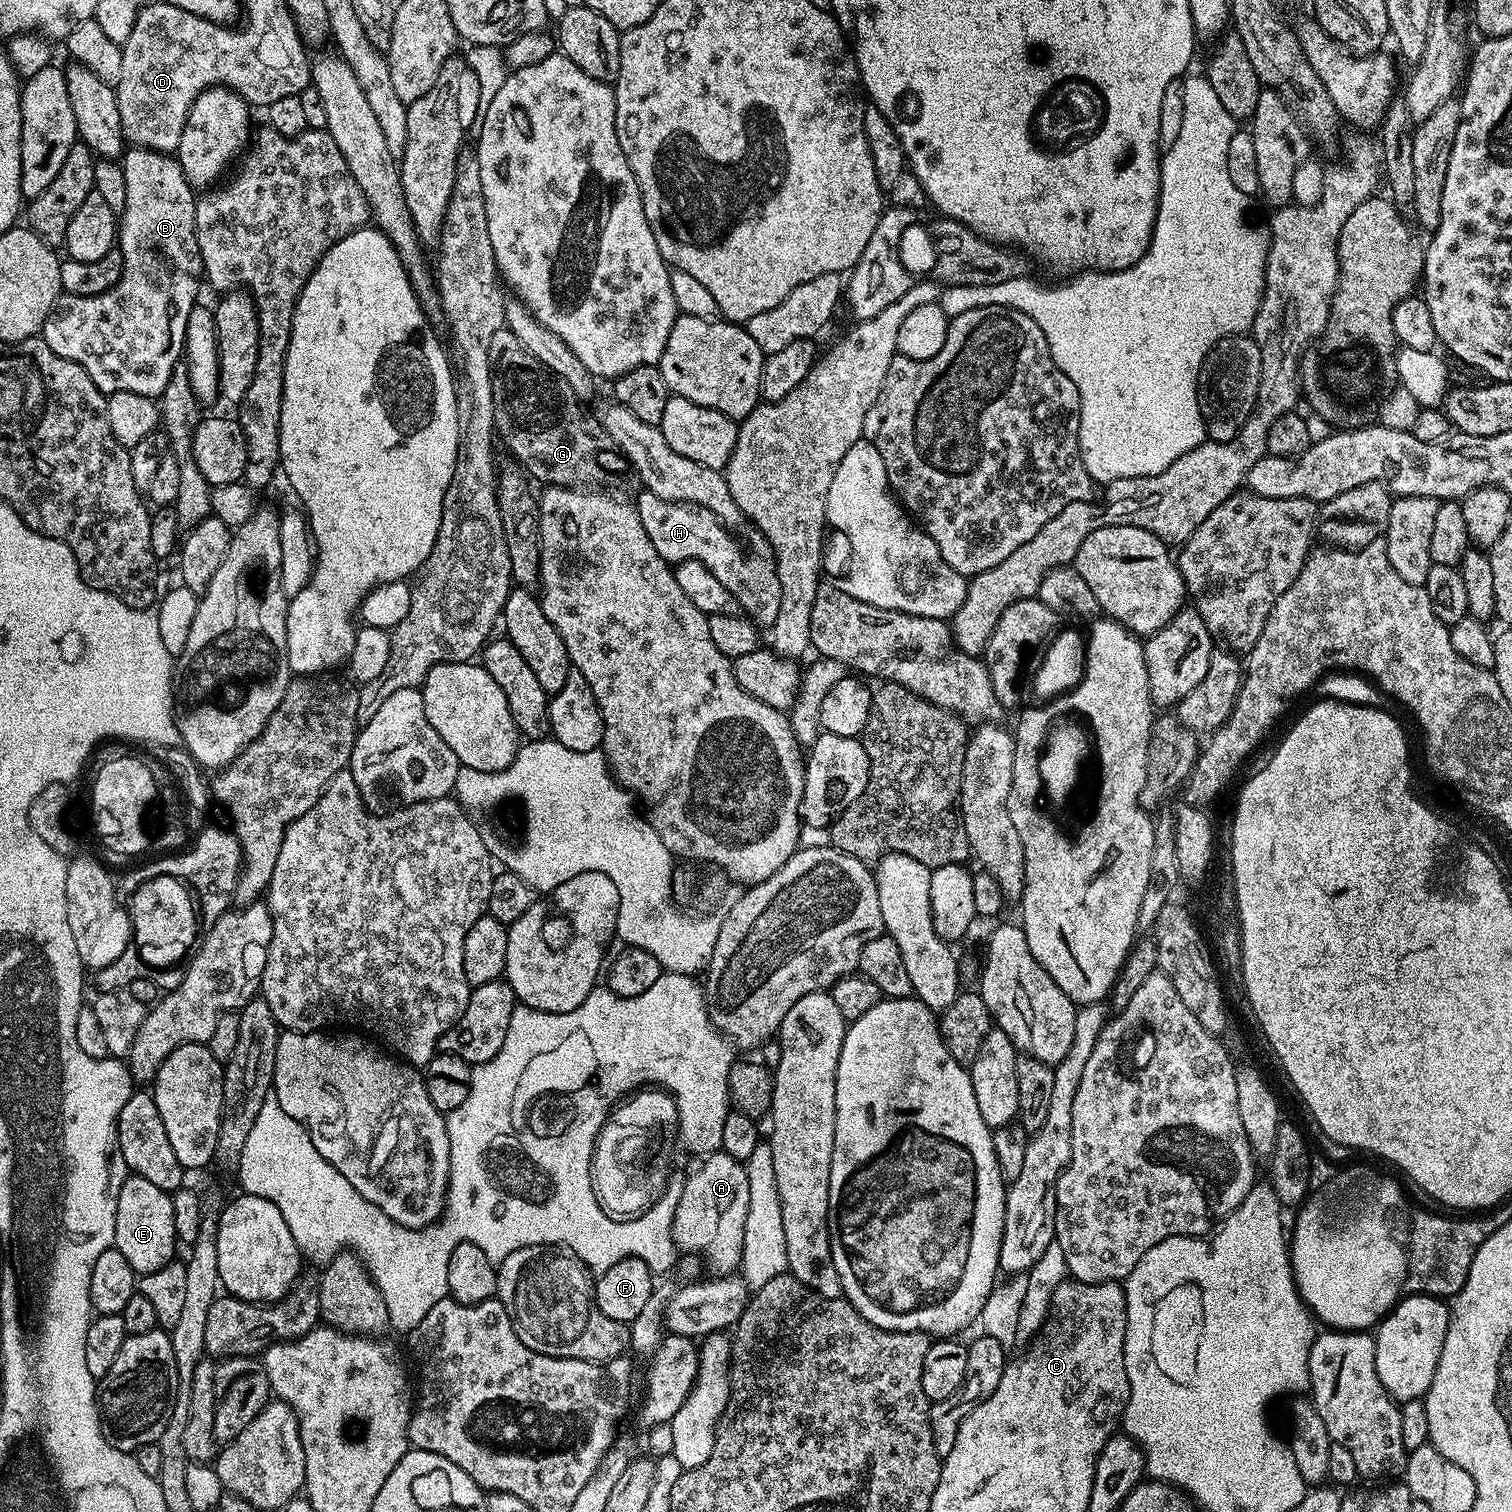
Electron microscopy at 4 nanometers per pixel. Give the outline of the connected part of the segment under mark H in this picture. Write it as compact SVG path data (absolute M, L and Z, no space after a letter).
M647 490L641 493L640 500L635 501L636 513L642 518L642 526L646 526L646 534L650 534L650 542L654 542L654 550L658 550L658 554L673 566L684 560L702 562L710 574L714 574L714 578L738 598L741 609L757 625L772 625L782 606L782 582L778 582L776 553L767 540L759 534L753 535L748 552L744 552L743 546L710 509L699 508L697 504L670 502Z

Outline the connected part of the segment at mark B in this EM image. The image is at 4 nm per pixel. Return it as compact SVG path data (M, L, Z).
M129 147L122 157L122 167L126 178L126 206L118 216L118 247L122 254L122 278L113 288L106 290L106 294L97 296L69 296L61 295L60 299L52 307L52 312L46 318L42 338L54 354L62 358L70 358L70 362L78 362L86 374L98 386L98 390L105 394L114 392L133 392L159 398L166 390L166 382L170 382L170 374L181 363L184 350L184 335L186 334L186 322L192 308L197 307L196 295L200 292L202 285L202 265L200 262L200 251L198 250L198 238L196 237L196 201L197 193L188 183L186 174L182 170L179 159L167 152L155 152L149 148Z

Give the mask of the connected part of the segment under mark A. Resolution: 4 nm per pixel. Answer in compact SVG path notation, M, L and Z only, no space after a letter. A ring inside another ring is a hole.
M718 1151L705 1155L682 1186L682 1198L674 1213L673 1242L681 1253L693 1252L704 1259L713 1277L730 1276L739 1269L742 1234L750 1210L750 1182L747 1167L730 1154Z

